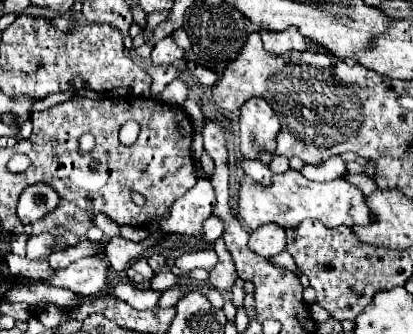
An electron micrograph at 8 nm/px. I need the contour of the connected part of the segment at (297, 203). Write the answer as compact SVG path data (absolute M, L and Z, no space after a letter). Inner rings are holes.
M288 169L282 175L274 175L272 185L260 187L250 177L244 175L240 187L240 205L238 205L238 219L248 231L256 231L266 223L276 223L284 229L298 227L304 219L320 219L326 227L340 227L340 225L370 225L372 215L366 207L364 193L350 185L346 179L336 179L328 183L316 183L306 179L300 171Z

